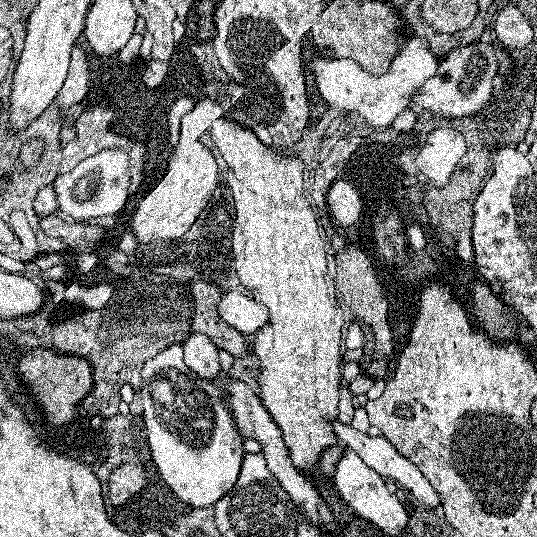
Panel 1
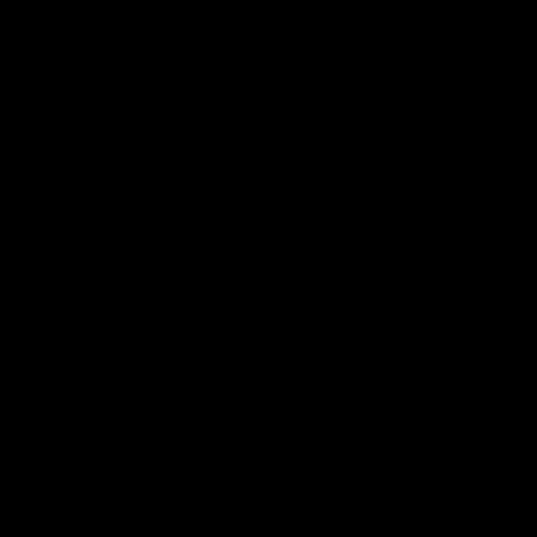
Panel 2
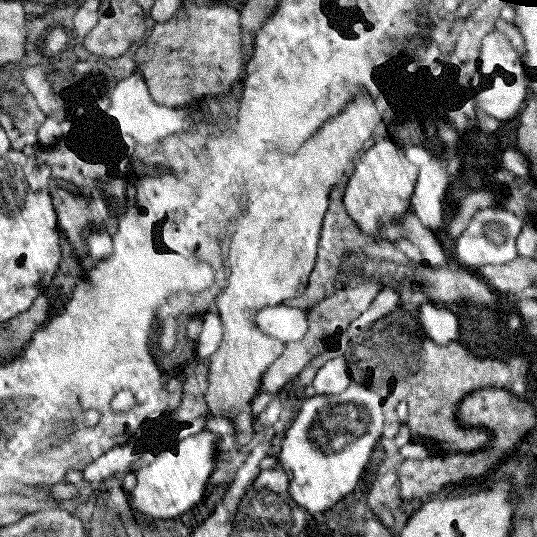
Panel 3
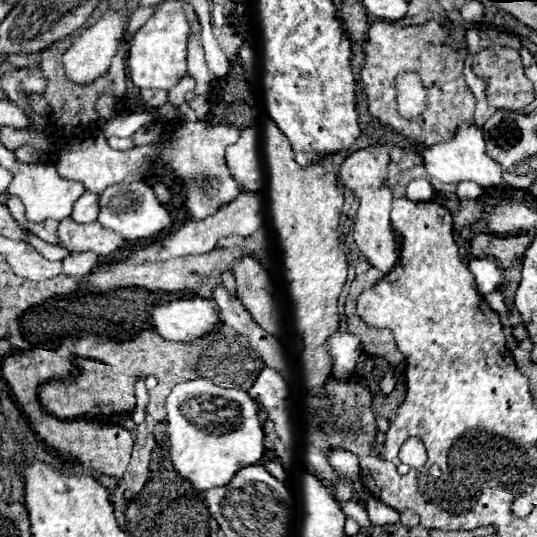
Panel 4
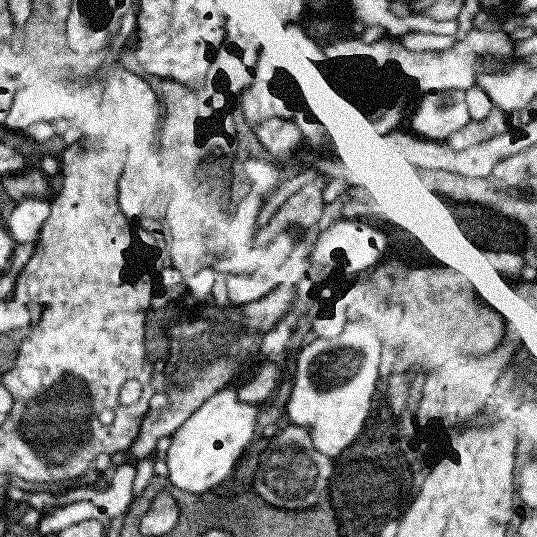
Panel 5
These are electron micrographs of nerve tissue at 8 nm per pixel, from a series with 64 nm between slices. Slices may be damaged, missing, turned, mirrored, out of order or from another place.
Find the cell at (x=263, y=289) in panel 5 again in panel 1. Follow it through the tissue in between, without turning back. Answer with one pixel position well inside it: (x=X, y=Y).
(x=244, y=314)

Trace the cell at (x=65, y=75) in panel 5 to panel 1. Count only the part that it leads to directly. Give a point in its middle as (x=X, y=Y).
(x=367, y=32)

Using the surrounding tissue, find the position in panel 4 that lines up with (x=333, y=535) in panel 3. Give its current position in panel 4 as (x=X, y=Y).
(x=176, y=510)

